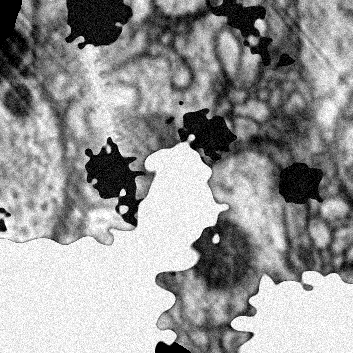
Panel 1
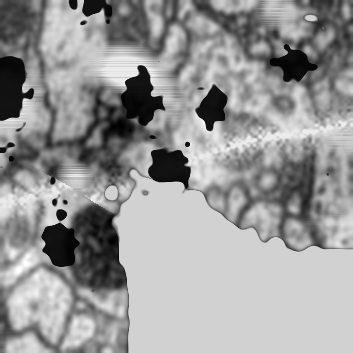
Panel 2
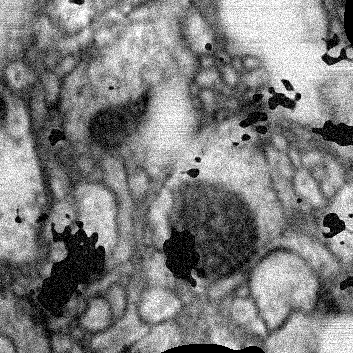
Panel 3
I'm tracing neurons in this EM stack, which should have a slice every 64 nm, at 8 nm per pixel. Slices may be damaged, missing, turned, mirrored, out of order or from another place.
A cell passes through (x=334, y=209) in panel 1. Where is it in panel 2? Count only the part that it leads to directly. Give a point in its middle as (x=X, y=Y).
(x=23, y=176)

